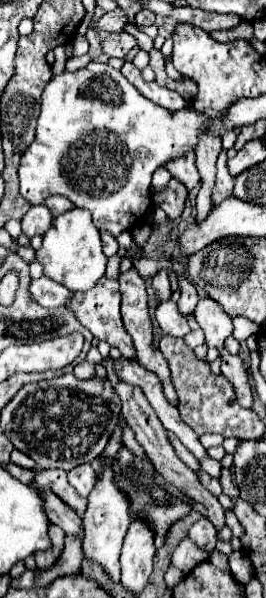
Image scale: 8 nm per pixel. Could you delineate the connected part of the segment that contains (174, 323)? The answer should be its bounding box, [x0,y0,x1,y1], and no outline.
[157,300,191,338]

